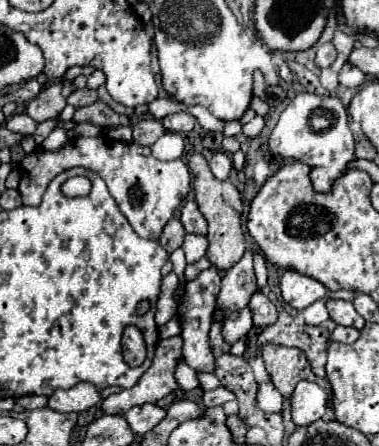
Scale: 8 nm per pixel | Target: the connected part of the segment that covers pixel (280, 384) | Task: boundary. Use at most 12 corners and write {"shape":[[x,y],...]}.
{"shape":[[264,344],[260,356],[276,390],[290,398],[318,378],[300,348]]}

